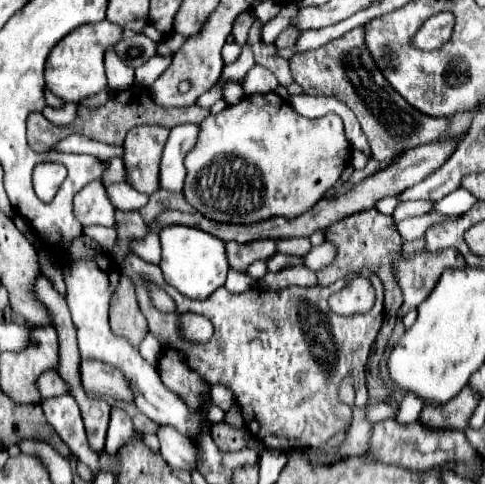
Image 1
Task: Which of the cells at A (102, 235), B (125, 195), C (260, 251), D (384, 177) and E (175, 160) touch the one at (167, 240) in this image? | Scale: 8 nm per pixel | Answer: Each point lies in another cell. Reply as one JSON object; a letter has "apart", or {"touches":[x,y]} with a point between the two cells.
{"A":"apart","B":"apart","C":{"touches":[226,256]},"D":{"touches":[196,228]},"E":"apart"}

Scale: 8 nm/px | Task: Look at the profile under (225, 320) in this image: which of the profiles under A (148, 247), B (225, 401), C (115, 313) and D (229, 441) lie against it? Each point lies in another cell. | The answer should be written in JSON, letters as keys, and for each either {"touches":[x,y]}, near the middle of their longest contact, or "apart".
{"A":{"touches":[145,260]},"B":{"touches":[226,387]},"C":{"touches":[136,299]},"D":{"touches":[248,431]}}

